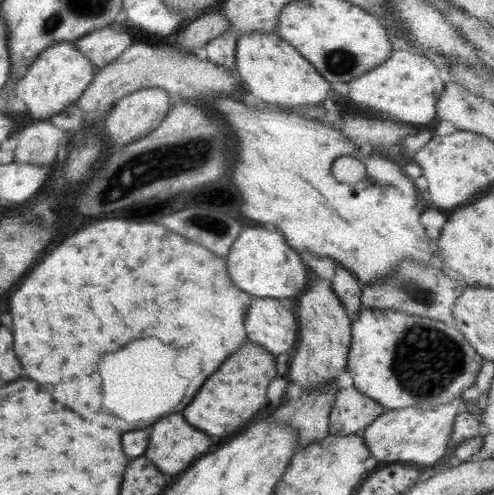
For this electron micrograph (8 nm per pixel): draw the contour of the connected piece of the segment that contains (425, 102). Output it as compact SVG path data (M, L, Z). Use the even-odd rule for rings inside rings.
M393 49L393 53L388 57L388 60L384 62L386 70L380 70L380 68L374 68L366 74L362 74L360 78L349 82L350 92L345 100L354 103L356 108L360 110L378 110L378 112L388 112L390 116L398 118L397 121L412 122L408 126L414 126L414 124L428 124L430 120L436 118L436 103L438 97L444 92L445 83L438 76L439 66L434 60L430 59L420 52L406 51L405 49Z

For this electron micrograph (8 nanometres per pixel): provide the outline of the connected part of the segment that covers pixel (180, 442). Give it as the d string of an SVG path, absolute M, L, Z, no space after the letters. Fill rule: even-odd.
M170 414L168 418L154 424L154 430L150 434L150 444L148 444L148 450L146 450L144 456L148 460L152 460L152 464L160 472L174 474L174 478L176 478L176 474L178 472L183 473L194 460L198 460L198 456L208 454L210 446L212 446L210 436L206 436L204 432L198 432L196 428L192 428L180 414Z

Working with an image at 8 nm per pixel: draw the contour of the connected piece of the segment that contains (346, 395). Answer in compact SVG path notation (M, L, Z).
M342 387L336 393L329 414L329 434L348 436L362 433L385 410L381 404L362 394L356 387Z

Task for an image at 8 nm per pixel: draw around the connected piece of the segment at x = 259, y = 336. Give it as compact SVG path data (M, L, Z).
M256 298L252 302L248 316L246 316L246 332L252 342L260 344L275 357L278 354L284 354L284 352L293 353L300 337L299 325L296 324L296 318L290 311L289 305L286 301L275 298Z

